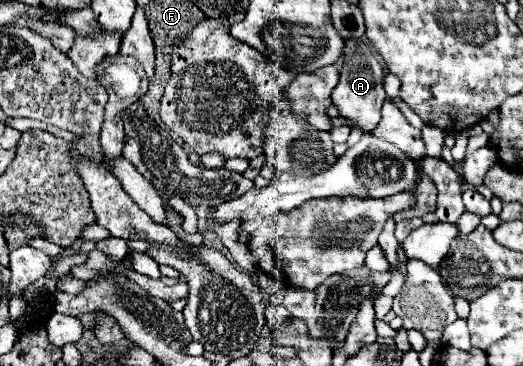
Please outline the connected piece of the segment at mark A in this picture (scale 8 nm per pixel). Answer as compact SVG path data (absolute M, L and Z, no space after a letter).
M348 40L344 46L344 66L340 72L340 82L332 92L332 104L338 108L338 116L348 120L350 128L358 128L364 134L372 134L374 128L378 126L380 108L386 100L382 78L384 78L384 68L376 60L374 52L358 40Z

